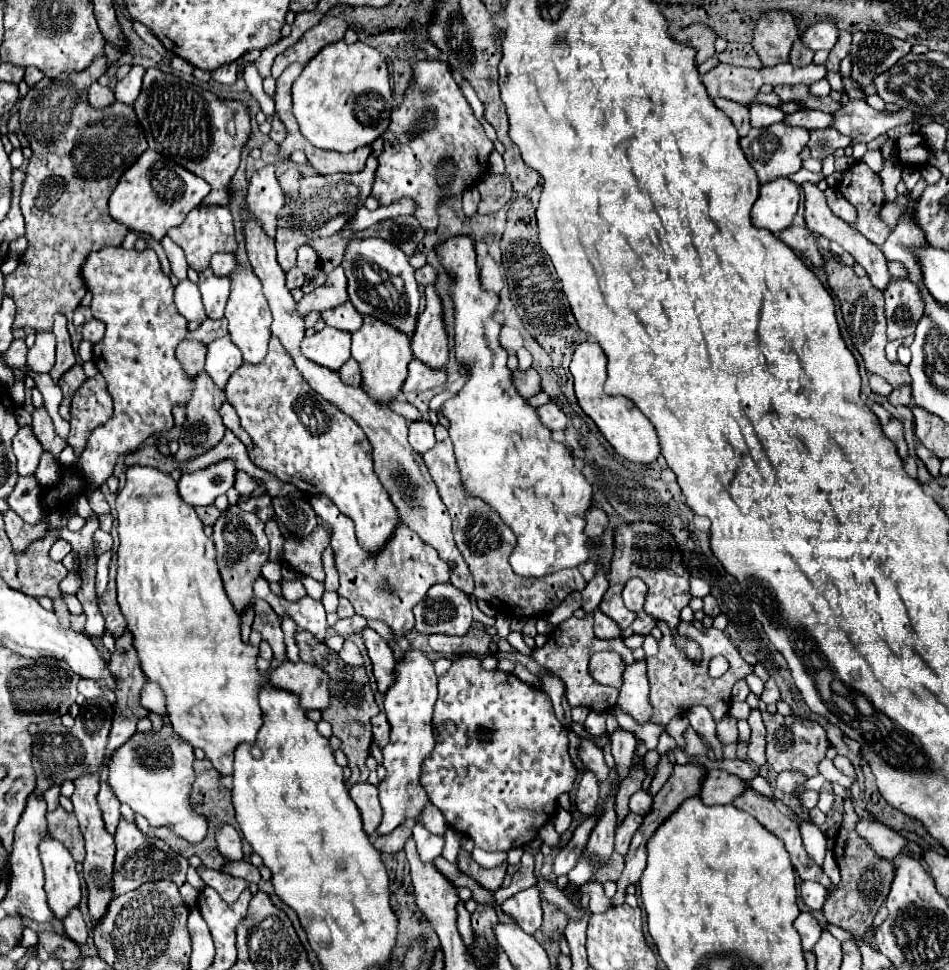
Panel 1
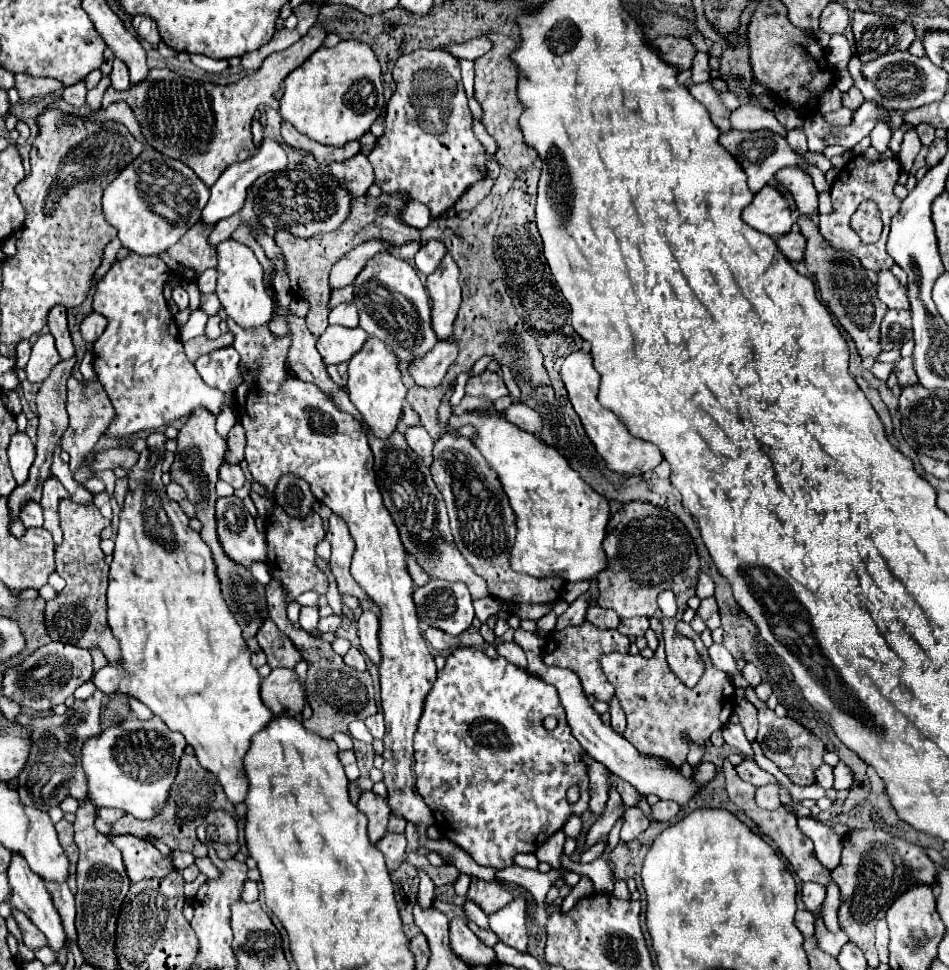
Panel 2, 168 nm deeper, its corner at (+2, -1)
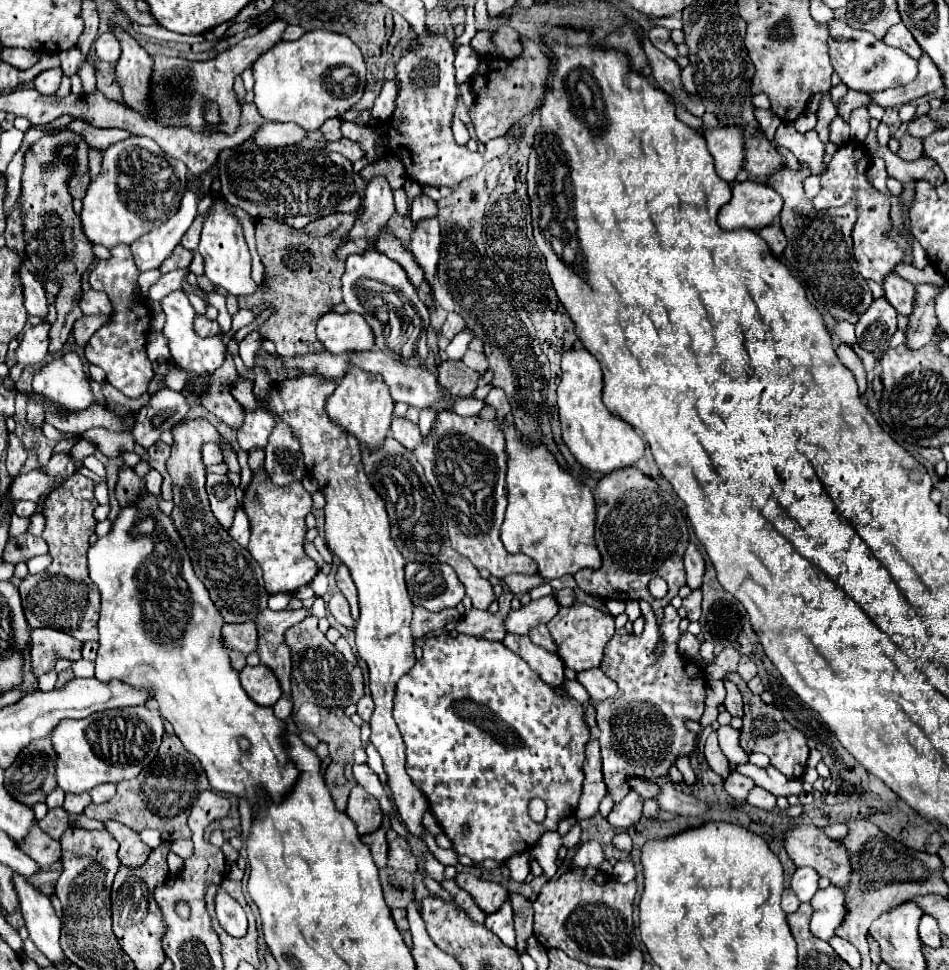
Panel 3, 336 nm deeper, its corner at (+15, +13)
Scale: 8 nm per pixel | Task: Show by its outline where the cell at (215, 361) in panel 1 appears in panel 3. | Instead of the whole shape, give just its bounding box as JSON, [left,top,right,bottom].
[160,292,226,374]

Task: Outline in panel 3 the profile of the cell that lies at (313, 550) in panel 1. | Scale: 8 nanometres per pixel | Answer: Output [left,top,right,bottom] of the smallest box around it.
[244,470,318,594]

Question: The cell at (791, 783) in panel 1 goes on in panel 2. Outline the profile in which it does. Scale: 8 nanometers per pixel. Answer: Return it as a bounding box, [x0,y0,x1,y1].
[755,784,781,810]

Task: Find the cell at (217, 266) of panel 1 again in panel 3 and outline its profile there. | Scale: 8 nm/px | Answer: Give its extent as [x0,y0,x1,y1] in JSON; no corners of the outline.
[148,268,188,300]

